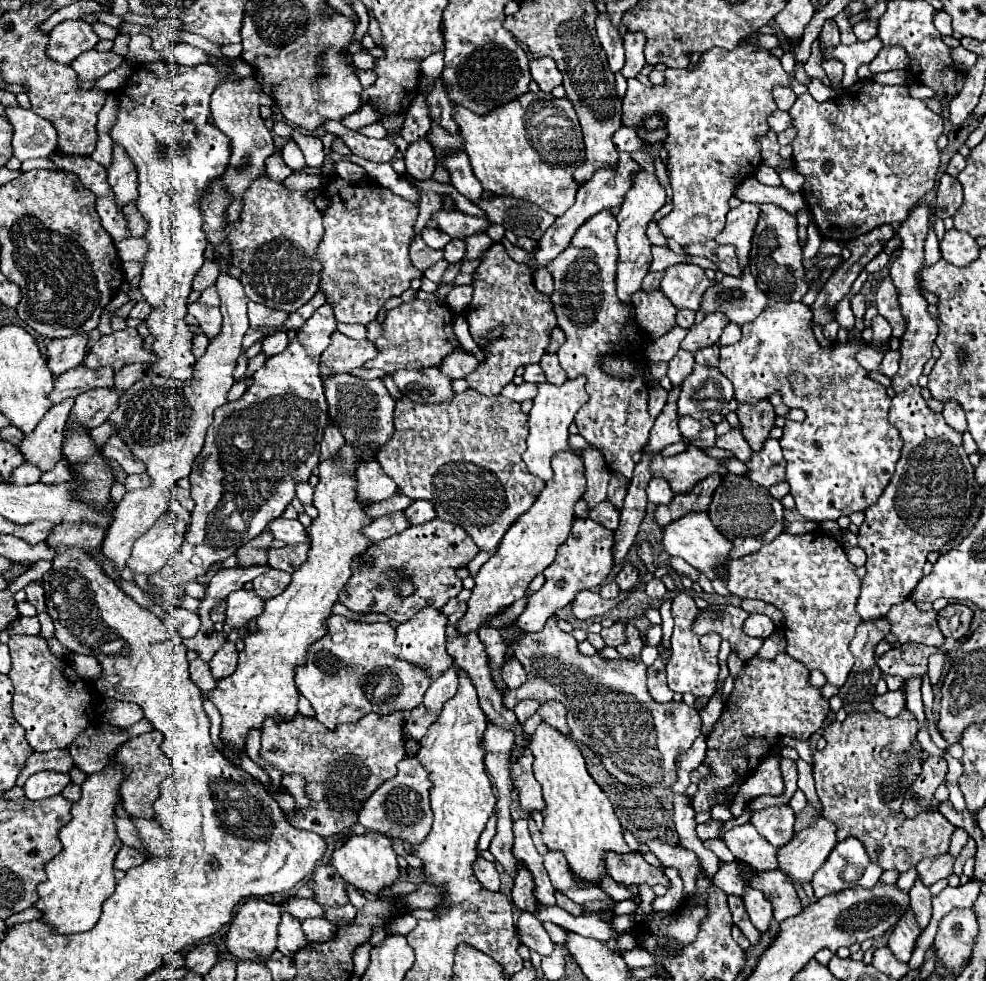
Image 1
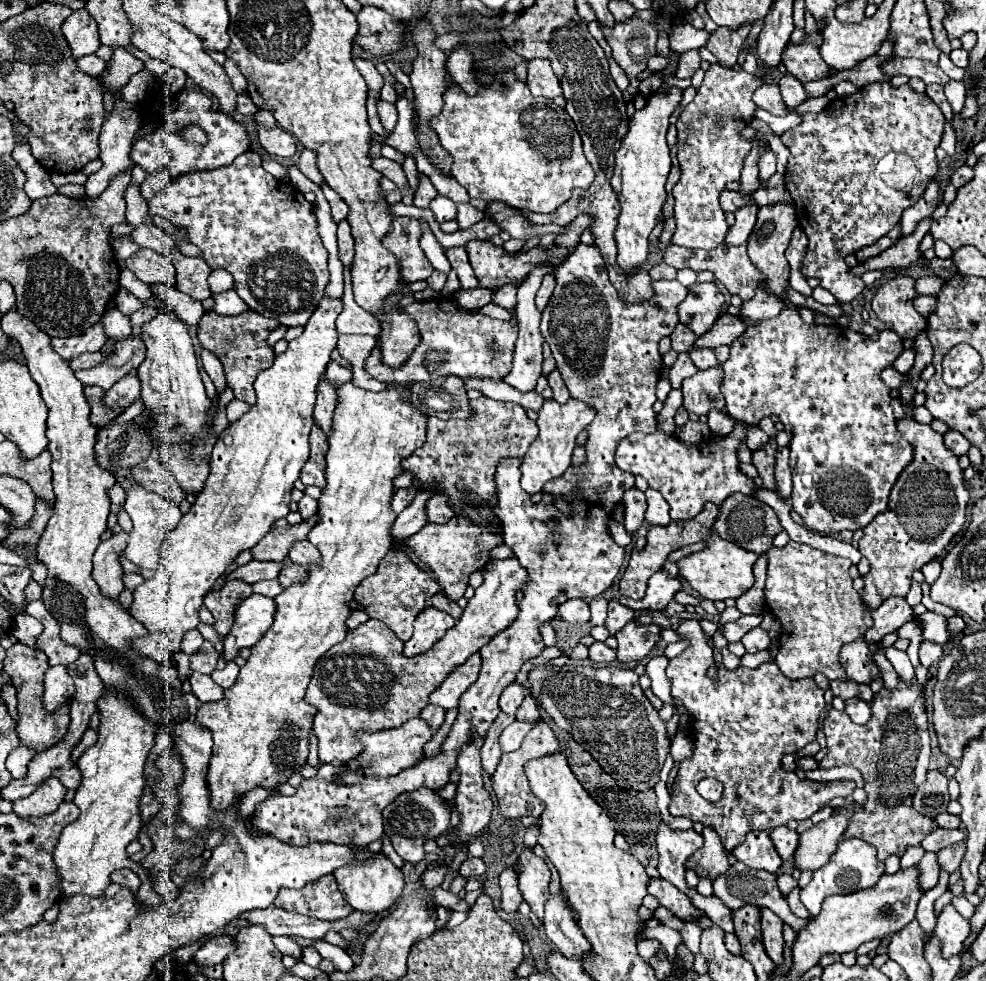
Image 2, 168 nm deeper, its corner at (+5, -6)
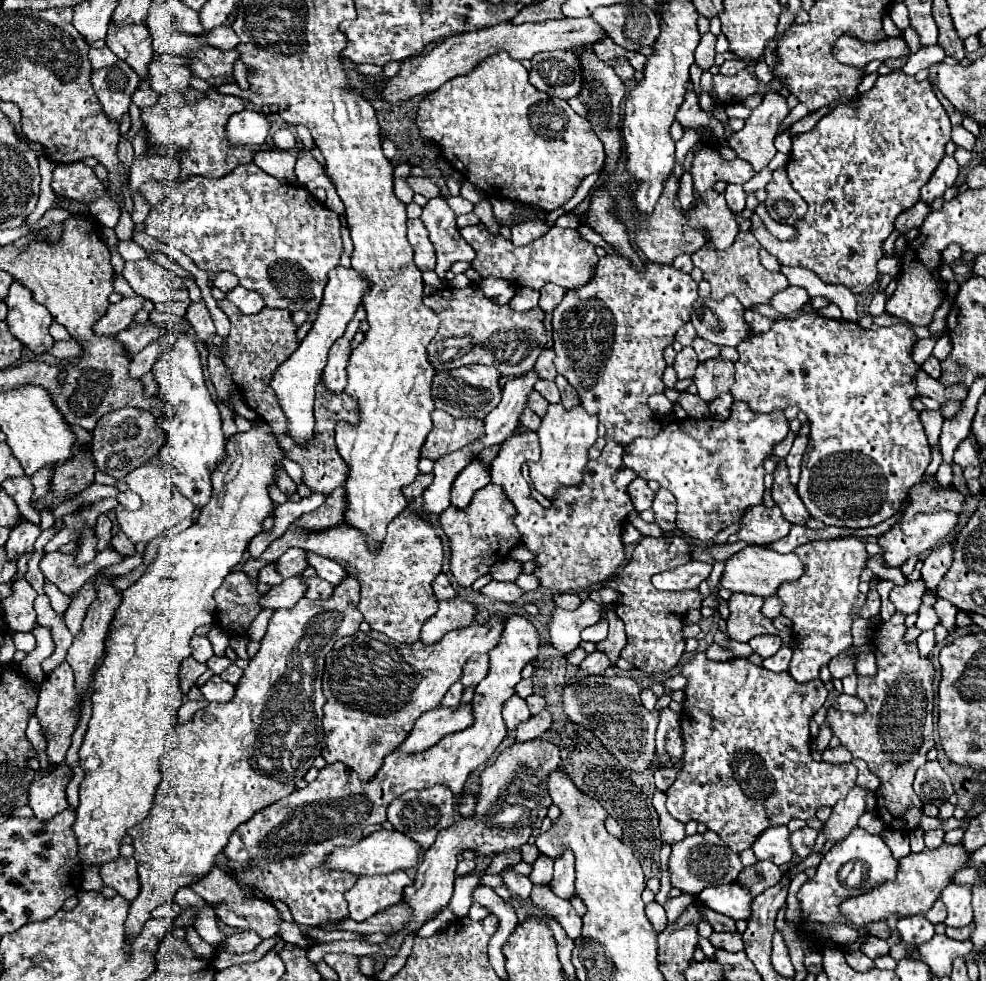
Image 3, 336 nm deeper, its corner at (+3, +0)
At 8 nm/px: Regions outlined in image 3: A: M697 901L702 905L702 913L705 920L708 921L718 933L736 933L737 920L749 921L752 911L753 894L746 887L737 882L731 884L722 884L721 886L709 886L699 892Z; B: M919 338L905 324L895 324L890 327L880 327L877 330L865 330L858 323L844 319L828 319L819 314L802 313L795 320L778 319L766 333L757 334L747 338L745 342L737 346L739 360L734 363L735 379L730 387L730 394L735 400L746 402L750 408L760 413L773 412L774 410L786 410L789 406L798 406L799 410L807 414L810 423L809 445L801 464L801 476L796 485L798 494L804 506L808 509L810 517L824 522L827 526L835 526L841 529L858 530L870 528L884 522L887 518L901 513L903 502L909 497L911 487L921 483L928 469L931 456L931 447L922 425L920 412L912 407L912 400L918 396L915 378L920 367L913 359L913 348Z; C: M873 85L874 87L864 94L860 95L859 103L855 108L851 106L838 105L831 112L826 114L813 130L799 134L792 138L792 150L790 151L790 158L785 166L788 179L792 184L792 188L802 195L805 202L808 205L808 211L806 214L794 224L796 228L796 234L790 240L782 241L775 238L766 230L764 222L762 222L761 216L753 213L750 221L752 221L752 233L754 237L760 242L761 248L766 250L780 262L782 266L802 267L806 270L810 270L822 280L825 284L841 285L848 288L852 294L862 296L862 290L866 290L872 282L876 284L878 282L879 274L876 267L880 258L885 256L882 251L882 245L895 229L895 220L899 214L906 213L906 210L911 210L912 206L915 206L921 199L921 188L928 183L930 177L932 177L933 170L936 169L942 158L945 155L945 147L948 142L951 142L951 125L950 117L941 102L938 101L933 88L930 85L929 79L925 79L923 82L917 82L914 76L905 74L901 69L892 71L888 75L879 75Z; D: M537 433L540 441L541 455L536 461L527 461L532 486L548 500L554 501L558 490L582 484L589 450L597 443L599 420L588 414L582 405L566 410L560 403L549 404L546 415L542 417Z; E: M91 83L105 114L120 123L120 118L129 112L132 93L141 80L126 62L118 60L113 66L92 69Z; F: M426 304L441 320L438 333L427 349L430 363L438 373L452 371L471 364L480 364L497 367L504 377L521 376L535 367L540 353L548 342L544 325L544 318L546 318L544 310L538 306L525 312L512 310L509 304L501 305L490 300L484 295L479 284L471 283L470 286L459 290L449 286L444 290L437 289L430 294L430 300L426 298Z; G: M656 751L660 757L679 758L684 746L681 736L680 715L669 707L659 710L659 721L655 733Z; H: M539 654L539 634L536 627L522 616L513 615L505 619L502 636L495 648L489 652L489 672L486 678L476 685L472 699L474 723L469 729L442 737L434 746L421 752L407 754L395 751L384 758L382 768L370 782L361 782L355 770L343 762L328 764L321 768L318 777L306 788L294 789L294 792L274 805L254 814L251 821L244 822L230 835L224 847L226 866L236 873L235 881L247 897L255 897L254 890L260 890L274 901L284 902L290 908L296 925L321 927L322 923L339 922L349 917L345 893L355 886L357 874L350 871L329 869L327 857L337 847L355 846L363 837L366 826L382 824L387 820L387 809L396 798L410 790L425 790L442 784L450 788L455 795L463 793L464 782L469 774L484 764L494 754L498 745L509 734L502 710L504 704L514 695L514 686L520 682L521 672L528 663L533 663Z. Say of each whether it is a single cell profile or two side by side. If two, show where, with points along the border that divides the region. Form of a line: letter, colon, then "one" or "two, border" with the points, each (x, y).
A: two, border (702, 905), (705, 905), (713, 912), (721, 913), (735, 920)
B: one
C: one
D: one
E: one
F: one
G: two, border (679, 727), (672, 728), (665, 736), (664, 748), (670, 756)
H: one

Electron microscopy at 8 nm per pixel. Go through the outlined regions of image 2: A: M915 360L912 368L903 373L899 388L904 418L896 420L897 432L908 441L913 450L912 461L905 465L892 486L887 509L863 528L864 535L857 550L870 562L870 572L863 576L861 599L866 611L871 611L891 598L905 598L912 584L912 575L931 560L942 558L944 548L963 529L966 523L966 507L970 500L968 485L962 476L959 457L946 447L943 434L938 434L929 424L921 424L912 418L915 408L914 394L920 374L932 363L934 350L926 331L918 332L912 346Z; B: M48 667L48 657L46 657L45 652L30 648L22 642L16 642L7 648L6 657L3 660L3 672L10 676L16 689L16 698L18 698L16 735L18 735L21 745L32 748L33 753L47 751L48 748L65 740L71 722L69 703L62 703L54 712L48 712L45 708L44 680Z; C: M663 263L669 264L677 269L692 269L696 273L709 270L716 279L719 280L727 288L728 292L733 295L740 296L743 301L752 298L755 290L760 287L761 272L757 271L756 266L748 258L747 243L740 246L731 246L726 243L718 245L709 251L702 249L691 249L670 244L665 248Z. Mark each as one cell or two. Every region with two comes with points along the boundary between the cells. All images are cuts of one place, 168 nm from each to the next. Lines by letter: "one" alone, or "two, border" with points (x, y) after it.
A: one
B: one
C: one

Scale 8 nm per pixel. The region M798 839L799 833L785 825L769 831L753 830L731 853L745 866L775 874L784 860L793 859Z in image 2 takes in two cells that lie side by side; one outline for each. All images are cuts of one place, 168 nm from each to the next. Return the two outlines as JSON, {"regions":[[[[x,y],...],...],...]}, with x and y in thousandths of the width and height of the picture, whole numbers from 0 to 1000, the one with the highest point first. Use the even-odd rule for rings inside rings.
{"regions":[[[[793,841],[780,845],[780,852],[793,878],[803,877],[809,862],[810,849]]],[[[780,847],[759,848],[753,860],[748,860],[741,870],[748,879],[755,880],[756,883],[773,886],[782,891],[786,891],[794,880],[781,856]]]]}

